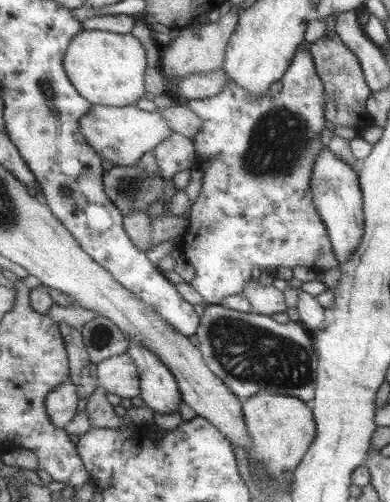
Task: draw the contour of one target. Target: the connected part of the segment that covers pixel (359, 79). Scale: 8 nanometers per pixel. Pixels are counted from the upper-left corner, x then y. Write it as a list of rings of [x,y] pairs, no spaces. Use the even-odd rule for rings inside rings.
[[[326,33],[324,37],[311,43],[309,54],[315,65],[316,75],[322,82],[323,95],[325,95],[325,104],[323,104],[325,119],[332,125],[350,127],[355,132],[371,126],[373,121],[365,110],[365,101],[372,92],[365,84],[357,57],[341,43],[335,33]]]

